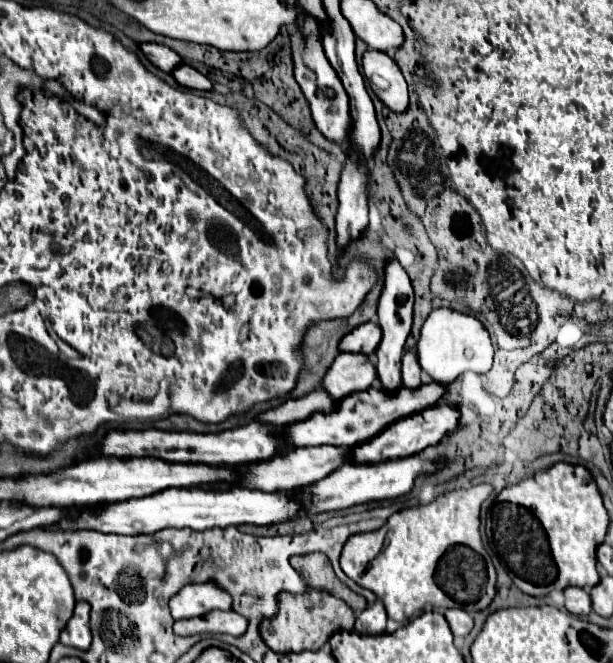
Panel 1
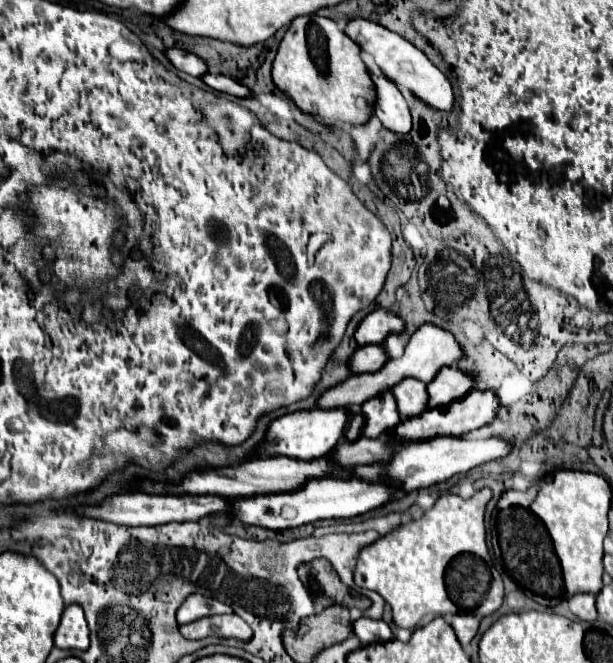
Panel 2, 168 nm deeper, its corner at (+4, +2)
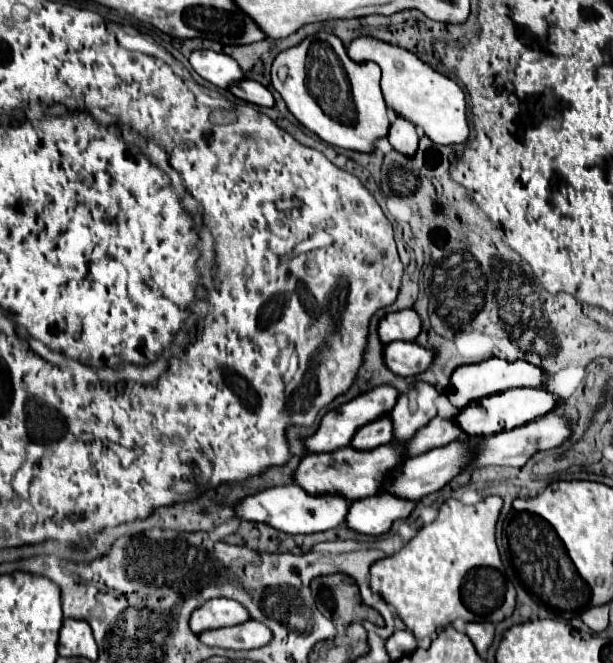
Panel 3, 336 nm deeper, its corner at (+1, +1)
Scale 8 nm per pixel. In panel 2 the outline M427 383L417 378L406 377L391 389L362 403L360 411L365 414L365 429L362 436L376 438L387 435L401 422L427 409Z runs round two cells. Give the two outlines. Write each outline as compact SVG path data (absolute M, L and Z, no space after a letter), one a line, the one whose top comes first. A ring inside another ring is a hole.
M406 377L391 388L401 419L418 416L427 409L426 385L417 378Z
M391 389L367 399L362 403L360 411L365 414L365 429L362 430L362 436L368 438L386 436L401 422L396 397Z

